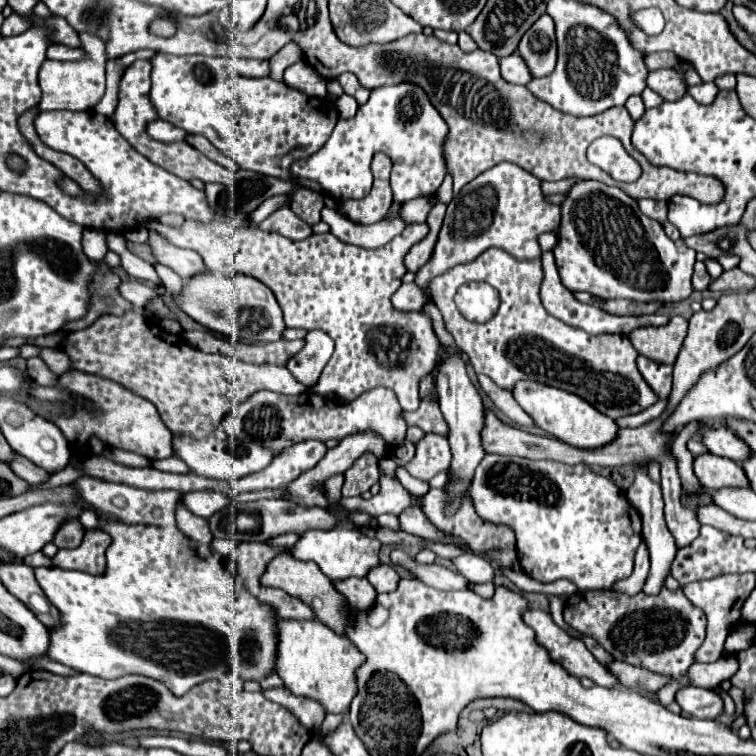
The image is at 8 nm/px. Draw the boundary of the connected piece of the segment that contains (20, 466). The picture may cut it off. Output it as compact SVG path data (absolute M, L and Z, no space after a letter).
M17 454L17 458L11 460L9 466L11 466L11 470L13 470L19 478L23 478L25 482L29 482L31 486L41 486L41 484L45 484L45 482L49 480L49 474L47 474L43 468L35 466L33 462L29 462L27 458L23 458L23 456L19 456L19 454Z

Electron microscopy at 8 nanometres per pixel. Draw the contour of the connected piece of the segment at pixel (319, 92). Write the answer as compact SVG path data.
M301 60L301 62L295 62L293 66L289 66L289 68L285 70L285 82L287 82L291 88L295 88L295 90L299 90L299 92L303 92L303 94L307 94L307 96L311 96L311 98L325 98L325 96L327 96L327 90L325 90L327 80L321 78L321 76L319 76L309 64L305 64L303 60Z

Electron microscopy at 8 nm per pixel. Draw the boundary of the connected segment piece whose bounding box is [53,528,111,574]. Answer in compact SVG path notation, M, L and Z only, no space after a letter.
M99 528L85 530L83 542L77 548L63 548L55 554L53 566L85 570L89 574L105 572L105 550L111 544L111 536Z

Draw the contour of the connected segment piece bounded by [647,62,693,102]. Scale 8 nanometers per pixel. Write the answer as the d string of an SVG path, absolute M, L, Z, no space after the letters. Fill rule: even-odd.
M681 62L681 68L679 70L671 68L671 70L655 70L655 72L649 72L647 86L651 90L655 90L659 96L663 96L663 100L667 100L667 102L681 100L687 94L685 72L691 70L691 68L693 68L691 64L683 64Z

